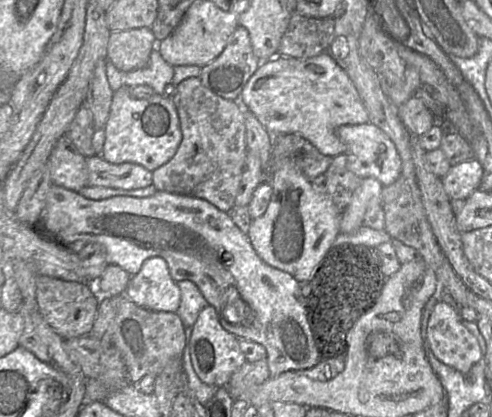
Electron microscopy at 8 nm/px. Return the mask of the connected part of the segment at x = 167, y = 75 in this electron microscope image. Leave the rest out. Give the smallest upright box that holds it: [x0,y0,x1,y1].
[106,46,201,95]

